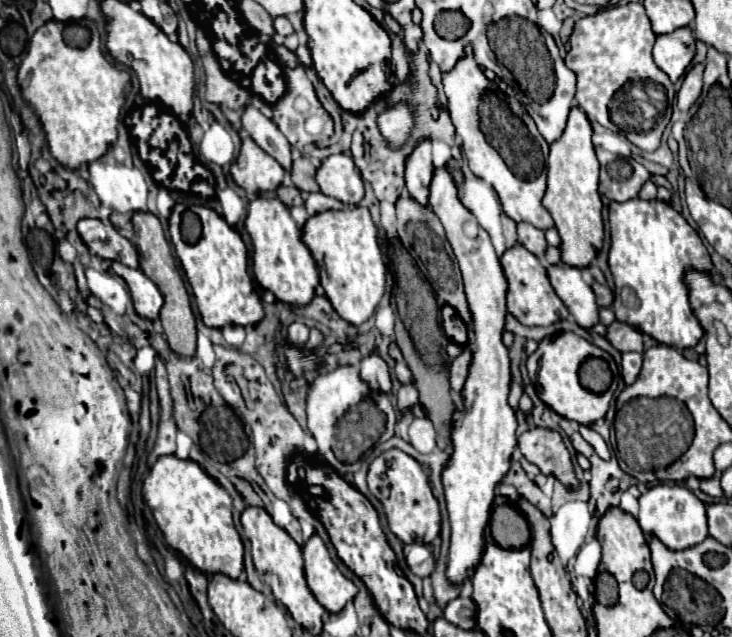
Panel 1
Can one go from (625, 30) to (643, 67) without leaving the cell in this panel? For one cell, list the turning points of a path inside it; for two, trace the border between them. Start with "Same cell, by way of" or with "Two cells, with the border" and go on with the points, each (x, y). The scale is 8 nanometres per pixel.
Same cell, by way of (638, 64)

